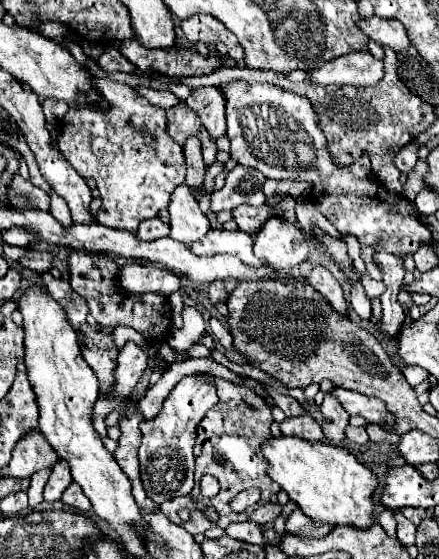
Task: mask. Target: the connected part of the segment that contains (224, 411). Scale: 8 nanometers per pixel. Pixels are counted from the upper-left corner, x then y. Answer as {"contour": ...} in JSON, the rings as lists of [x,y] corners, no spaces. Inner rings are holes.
{"contour":[[[214,377],[212,383],[216,385],[218,389],[218,405],[212,407],[212,411],[206,413],[204,421],[200,421],[200,427],[196,429],[196,445],[194,445],[194,455],[196,455],[196,471],[194,471],[194,489],[190,495],[184,495],[184,497],[176,497],[172,501],[166,501],[160,505],[162,513],[174,523],[174,525],[180,525],[184,527],[190,535],[196,535],[196,533],[204,533],[206,529],[212,527],[212,523],[204,517],[204,513],[200,509],[194,507],[194,501],[202,503],[202,505],[210,505],[210,507],[216,507],[218,513],[220,513],[220,521],[216,523],[218,527],[226,529],[228,523],[236,523],[236,521],[246,521],[252,511],[246,509],[244,513],[234,513],[230,509],[230,499],[244,491],[244,489],[250,489],[250,487],[258,487],[262,491],[262,501],[256,507],[260,505],[266,505],[270,503],[270,497],[276,495],[280,491],[280,487],[268,477],[266,469],[266,459],[260,451],[260,445],[264,441],[268,441],[272,435],[270,435],[270,425],[272,425],[272,411],[270,407],[264,403],[264,399],[260,395],[256,395],[254,391],[250,391],[248,387],[242,387],[242,385],[234,385],[230,381],[224,381],[224,379],[218,379]],[[208,473],[208,475],[214,475],[220,483],[220,493],[212,499],[206,499],[200,495],[200,477]],[[180,507],[186,507],[192,515],[192,519],[188,523],[182,523],[180,517],[178,517],[178,509]]]}

